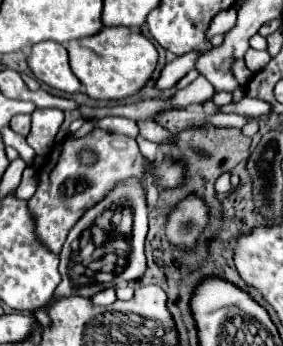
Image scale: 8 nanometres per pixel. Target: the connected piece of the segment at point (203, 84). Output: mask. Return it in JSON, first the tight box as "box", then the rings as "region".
{"box":[170,75,214,107],"region":[[[198,75],[198,79],[194,83],[190,83],[186,89],[176,91],[176,95],[172,95],[170,99],[170,107],[188,107],[190,103],[204,103],[208,99],[212,99],[214,89],[210,85],[210,81],[204,75]]]}

